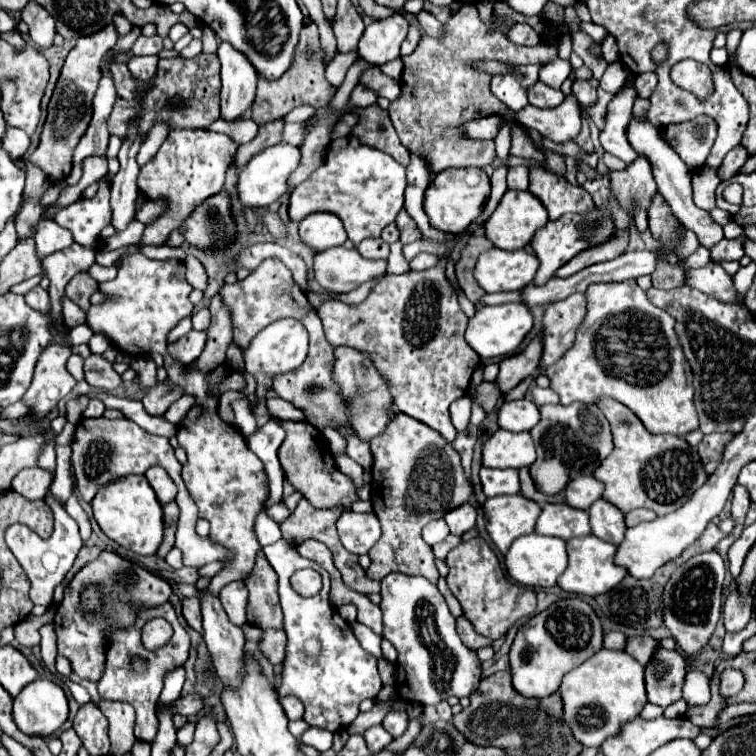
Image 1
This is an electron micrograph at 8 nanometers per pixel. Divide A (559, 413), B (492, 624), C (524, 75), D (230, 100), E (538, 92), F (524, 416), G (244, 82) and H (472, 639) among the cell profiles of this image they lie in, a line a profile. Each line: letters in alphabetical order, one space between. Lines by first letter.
A
B
C
D G
E
F
H

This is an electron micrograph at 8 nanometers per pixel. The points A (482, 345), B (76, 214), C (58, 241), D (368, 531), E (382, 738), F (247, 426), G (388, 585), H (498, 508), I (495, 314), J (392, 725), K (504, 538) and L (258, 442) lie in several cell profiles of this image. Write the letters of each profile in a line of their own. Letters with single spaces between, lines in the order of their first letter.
A I
B
C
D
E
F
G
H K
J
L

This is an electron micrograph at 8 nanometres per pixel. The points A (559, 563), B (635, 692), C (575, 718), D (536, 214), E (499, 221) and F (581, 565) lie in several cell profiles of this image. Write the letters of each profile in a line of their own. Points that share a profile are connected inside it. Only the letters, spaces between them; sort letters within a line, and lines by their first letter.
A
B C
D E
F

